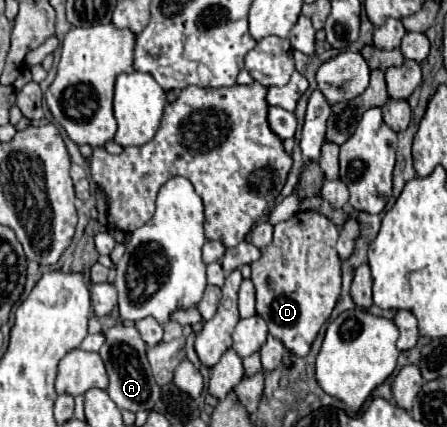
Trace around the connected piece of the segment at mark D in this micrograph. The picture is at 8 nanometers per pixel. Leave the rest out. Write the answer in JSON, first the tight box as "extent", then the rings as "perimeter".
{"extent":[251,212,341,358],"perimeter":[[[299,212],[275,226],[271,244],[265,246],[265,250],[261,250],[261,258],[251,264],[251,280],[257,292],[257,314],[267,322],[269,334],[281,340],[283,346],[299,358],[309,354],[313,340],[331,316],[341,292],[341,260],[337,258],[335,250],[337,236],[337,226],[323,214]]]}

